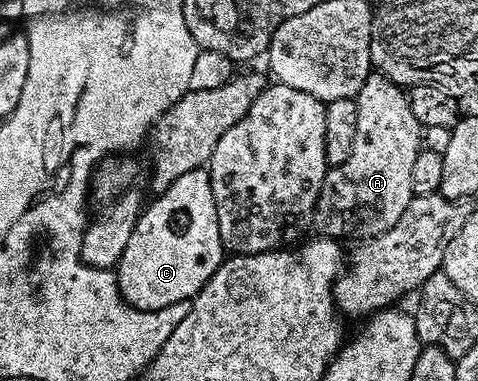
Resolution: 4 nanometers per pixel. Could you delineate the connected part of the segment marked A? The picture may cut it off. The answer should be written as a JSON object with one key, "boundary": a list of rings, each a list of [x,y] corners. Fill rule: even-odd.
{"boundary":[[[381,73],[368,76],[356,102],[358,116],[352,153],[348,153],[348,161],[344,161],[344,165],[327,170],[314,206],[313,230],[319,236],[339,241],[345,240],[345,235],[350,239],[358,239],[354,241],[370,241],[400,221],[404,209],[408,209],[410,200],[415,196],[412,189],[412,164],[416,162],[416,153],[424,147],[424,128],[416,121],[416,117],[412,117],[407,92],[388,76]]]}

